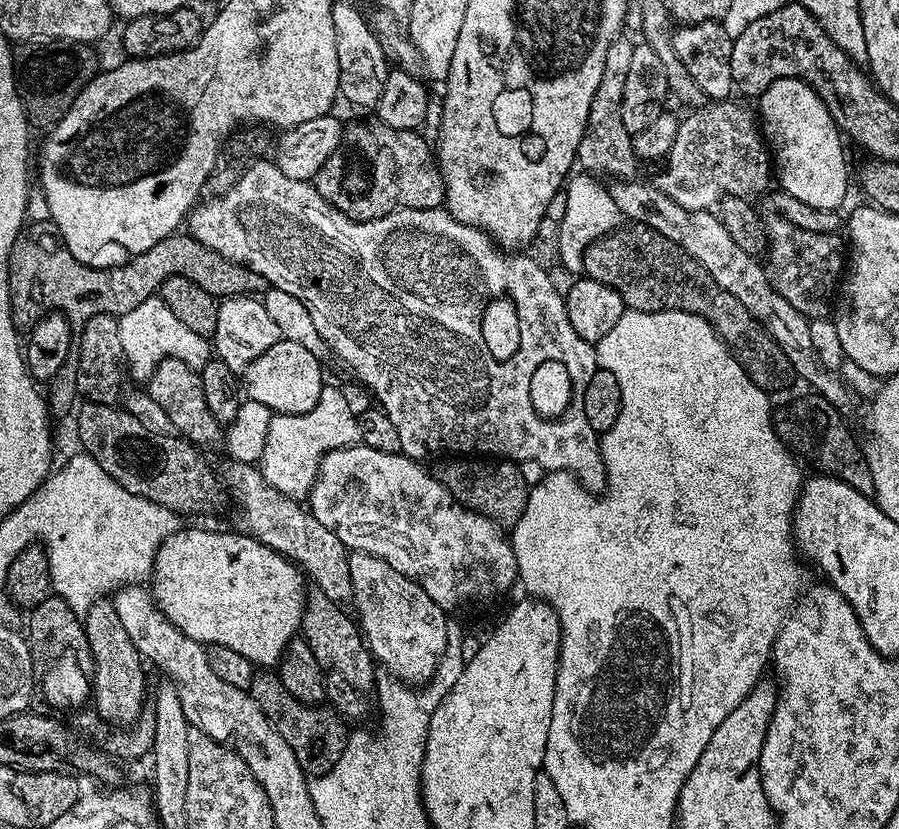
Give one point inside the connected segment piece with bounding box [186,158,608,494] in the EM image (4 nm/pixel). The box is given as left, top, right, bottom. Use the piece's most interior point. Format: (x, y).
(400, 299)

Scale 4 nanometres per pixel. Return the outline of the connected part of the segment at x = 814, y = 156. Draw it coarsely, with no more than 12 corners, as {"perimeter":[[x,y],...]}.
{"perimeter":[[806,81],[759,96],[779,187],[837,211],[845,141]]}

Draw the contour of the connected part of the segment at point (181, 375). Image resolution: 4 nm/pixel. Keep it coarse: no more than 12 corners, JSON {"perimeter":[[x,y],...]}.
{"perimeter":[[174,354],[152,369],[150,398],[173,429],[204,450],[222,426],[197,369]]}

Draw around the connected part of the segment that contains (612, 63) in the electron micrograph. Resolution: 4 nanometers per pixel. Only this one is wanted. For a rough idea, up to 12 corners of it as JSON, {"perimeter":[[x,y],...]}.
{"perimeter":[[617,38],[576,155],[597,178],[628,178],[638,165],[622,126],[633,41]]}

